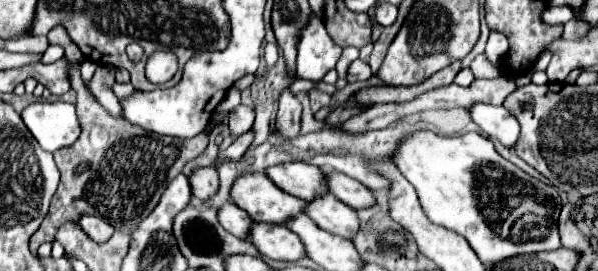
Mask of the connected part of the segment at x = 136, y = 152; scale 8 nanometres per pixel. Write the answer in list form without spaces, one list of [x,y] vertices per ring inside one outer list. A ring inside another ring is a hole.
[[[55,26],[49,34],[49,44],[57,44],[65,50],[65,56],[71,66],[71,86],[77,92],[77,114],[81,120],[81,136],[71,148],[63,148],[55,152],[57,168],[61,170],[61,182],[59,188],[51,200],[49,214],[41,222],[39,230],[31,236],[31,252],[37,254],[39,244],[53,242],[53,236],[57,228],[65,220],[77,222],[77,216],[81,212],[91,216],[101,216],[103,220],[109,220],[115,224],[131,224],[137,226],[141,220],[145,220],[153,208],[159,204],[159,198],[165,190],[165,186],[181,172],[181,168],[197,158],[207,148],[207,134],[199,134],[189,140],[173,138],[173,136],[159,136],[153,132],[145,132],[143,128],[137,128],[135,124],[129,124],[127,120],[111,116],[97,100],[85,90],[85,84],[81,80],[81,50],[69,42],[65,36],[65,30]]]

